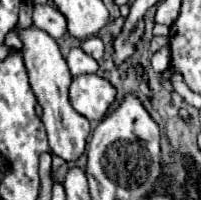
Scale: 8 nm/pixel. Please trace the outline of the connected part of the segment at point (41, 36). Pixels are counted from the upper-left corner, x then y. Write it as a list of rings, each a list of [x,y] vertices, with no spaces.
[[[31,25],[27,29],[17,29],[17,35],[23,43],[21,51],[23,51],[23,61],[25,61],[25,67],[27,67],[27,73],[29,73],[31,89],[37,95],[39,105],[43,107],[41,121],[47,129],[49,147],[51,147],[53,153],[57,153],[65,161],[75,161],[85,151],[85,143],[87,143],[91,125],[83,115],[77,115],[77,111],[73,111],[73,107],[69,103],[67,89],[69,89],[73,75],[71,75],[61,51],[59,51],[57,41],[49,33]]]

